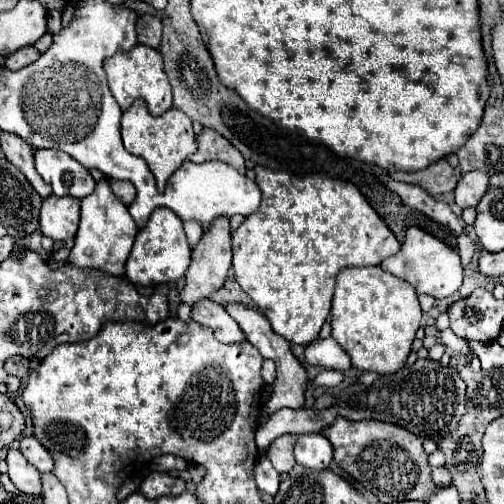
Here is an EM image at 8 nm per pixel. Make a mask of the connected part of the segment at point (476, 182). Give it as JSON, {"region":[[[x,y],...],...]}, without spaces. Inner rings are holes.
{"region":[[[482,170],[462,174],[456,186],[456,204],[460,208],[476,208],[488,190],[488,174]]]}

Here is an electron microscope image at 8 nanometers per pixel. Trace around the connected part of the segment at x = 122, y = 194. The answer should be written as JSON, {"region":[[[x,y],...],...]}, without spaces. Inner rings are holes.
{"region":[[[110,180],[110,186],[118,198],[122,198],[124,204],[132,204],[136,198],[136,188],[128,180]]]}

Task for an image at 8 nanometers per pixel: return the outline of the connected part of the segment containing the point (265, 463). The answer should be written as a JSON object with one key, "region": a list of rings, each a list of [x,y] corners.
{"region":[[[266,454],[258,456],[258,462],[256,462],[256,484],[258,484],[260,490],[268,492],[270,496],[274,496],[278,486],[280,486],[280,474],[274,470],[274,466],[266,458]]]}

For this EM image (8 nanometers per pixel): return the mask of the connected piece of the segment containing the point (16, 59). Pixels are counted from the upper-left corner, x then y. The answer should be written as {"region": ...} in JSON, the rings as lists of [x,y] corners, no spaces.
{"region":[[[24,46],[24,48],[16,50],[14,54],[10,54],[6,58],[6,68],[18,70],[18,68],[24,68],[24,66],[28,66],[30,62],[34,62],[38,58],[40,58],[40,52],[34,46]]]}

